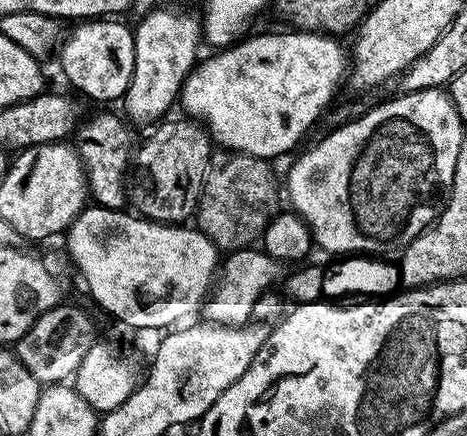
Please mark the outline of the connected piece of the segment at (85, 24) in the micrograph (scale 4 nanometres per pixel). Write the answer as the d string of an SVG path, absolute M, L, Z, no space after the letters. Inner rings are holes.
M113 17L78 22L74 26L77 27L73 31L74 39L65 48L60 48L61 71L65 75L70 74L70 85L78 87L87 98L105 103L101 105L109 105L112 99L124 100L135 69L133 31L117 22L121 21Z

